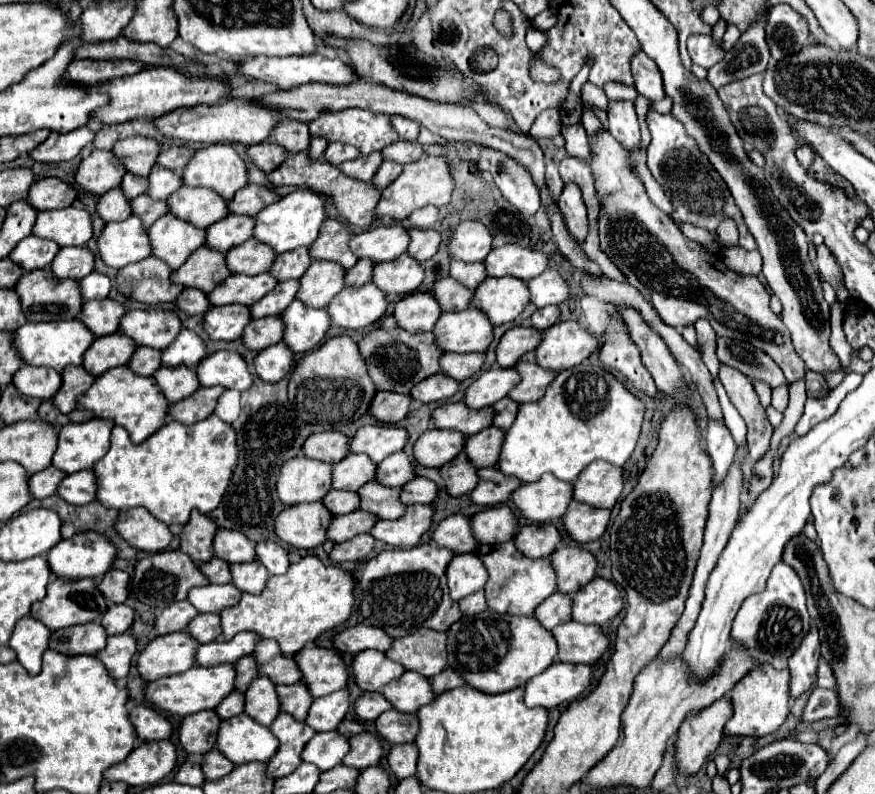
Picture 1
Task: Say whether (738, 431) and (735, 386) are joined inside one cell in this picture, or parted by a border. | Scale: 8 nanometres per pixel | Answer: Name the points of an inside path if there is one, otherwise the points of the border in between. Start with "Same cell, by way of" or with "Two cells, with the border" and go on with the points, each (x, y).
Two cells, with the border (719, 379), (732, 405), (736, 407), (741, 418), (745, 421), (747, 427), (746, 449)

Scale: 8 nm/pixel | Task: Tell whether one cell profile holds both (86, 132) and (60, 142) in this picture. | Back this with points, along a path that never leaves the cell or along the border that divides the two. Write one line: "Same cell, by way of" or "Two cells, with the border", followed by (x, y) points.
Same cell, by way of (73, 142)

